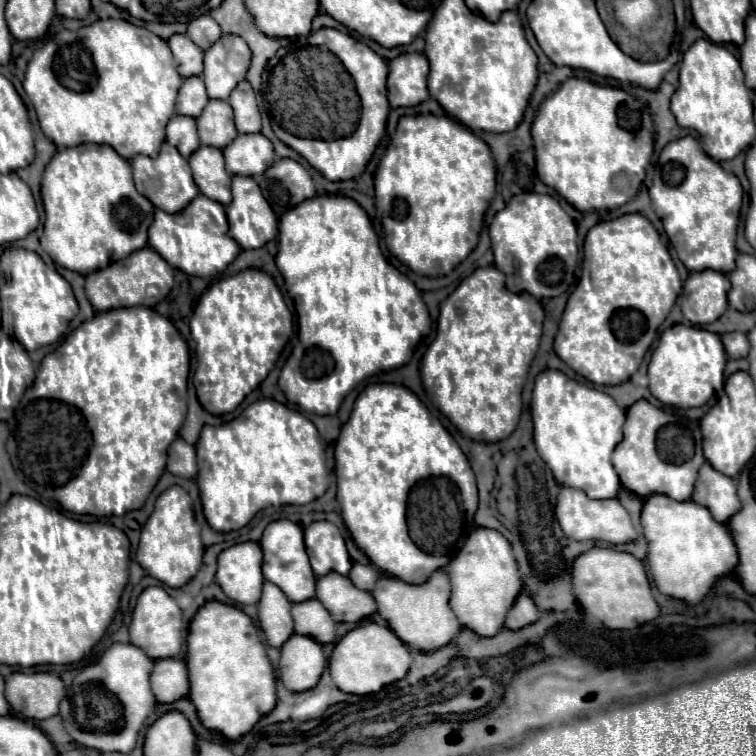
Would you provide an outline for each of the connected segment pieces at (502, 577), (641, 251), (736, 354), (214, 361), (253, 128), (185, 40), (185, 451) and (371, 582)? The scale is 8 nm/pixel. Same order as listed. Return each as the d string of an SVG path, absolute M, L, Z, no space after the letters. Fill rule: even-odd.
M476 528L458 556L444 570L448 572L452 584L450 606L460 624L478 636L496 636L504 626L508 610L522 592L522 580L510 542L498 530Z
M624 214L616 220L596 224L594 228L590 228L584 242L582 275L566 303L558 334L554 338L556 342L554 352L576 374L584 376L594 384L614 386L626 382L638 370L644 354L648 352L652 340L656 338L658 326L670 314L680 294L680 288L682 288L682 280L670 258L668 247L646 216ZM606 290L612 290L612 300L606 298Z
M742 332L724 334L724 336L722 336L722 342L724 342L726 354L728 354L730 360L738 360L738 358L746 358L746 356L748 356L750 344L748 344L748 338L746 338Z
M248 268L214 282L202 294L190 330L196 342L194 388L198 402L206 412L222 416L234 412L274 368L292 336L292 314L274 280L262 270Z
M240 82L236 90L230 94L230 106L236 116L236 130L238 134L252 134L260 132L260 112L256 106L254 90L250 82Z
M174 34L170 40L170 50L174 54L174 60L178 64L178 72L184 78L190 76L200 76L204 66L202 66L202 56L204 52L186 36L186 34Z
M176 438L168 450L168 472L182 476L182 478L194 478L196 468L196 450L182 438Z
M354 564L348 578L354 582L356 588L360 590L368 590L372 592L374 586L376 586L376 580L380 578L380 572L372 566L364 566L364 564Z

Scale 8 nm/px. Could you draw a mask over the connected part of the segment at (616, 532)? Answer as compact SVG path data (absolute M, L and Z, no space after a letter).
M560 488L558 504L556 504L556 518L564 530L564 534L570 540L586 542L586 540L600 540L608 544L626 544L636 540L636 530L630 522L630 514L624 510L624 506L618 502L618 498L610 500L592 500L582 490L576 488Z

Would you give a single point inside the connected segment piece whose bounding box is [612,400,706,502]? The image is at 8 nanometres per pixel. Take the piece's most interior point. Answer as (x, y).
(641, 471)

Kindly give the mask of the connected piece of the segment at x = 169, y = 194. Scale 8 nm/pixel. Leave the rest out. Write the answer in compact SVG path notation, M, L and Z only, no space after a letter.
M168 142L162 144L158 158L150 158L150 156L132 158L132 168L134 168L134 182L138 192L144 194L160 210L168 210L170 214L176 214L176 210L182 210L184 206L188 206L188 202L192 202L192 198L198 196L198 186L192 178L188 160L180 156L180 152Z

